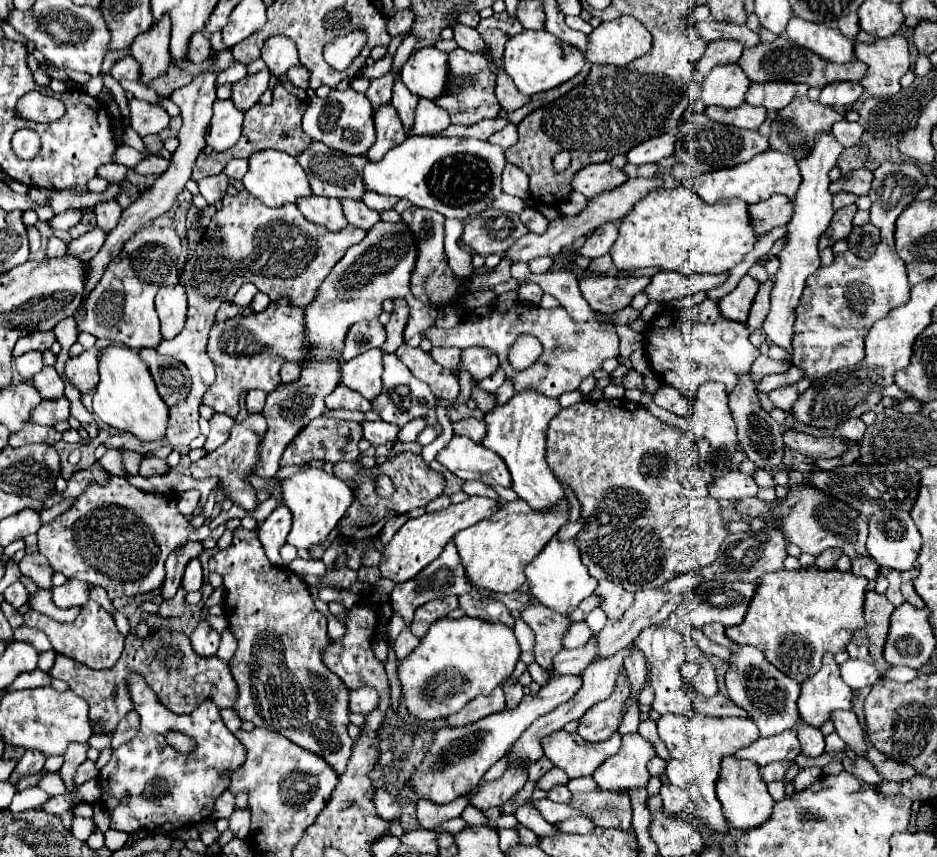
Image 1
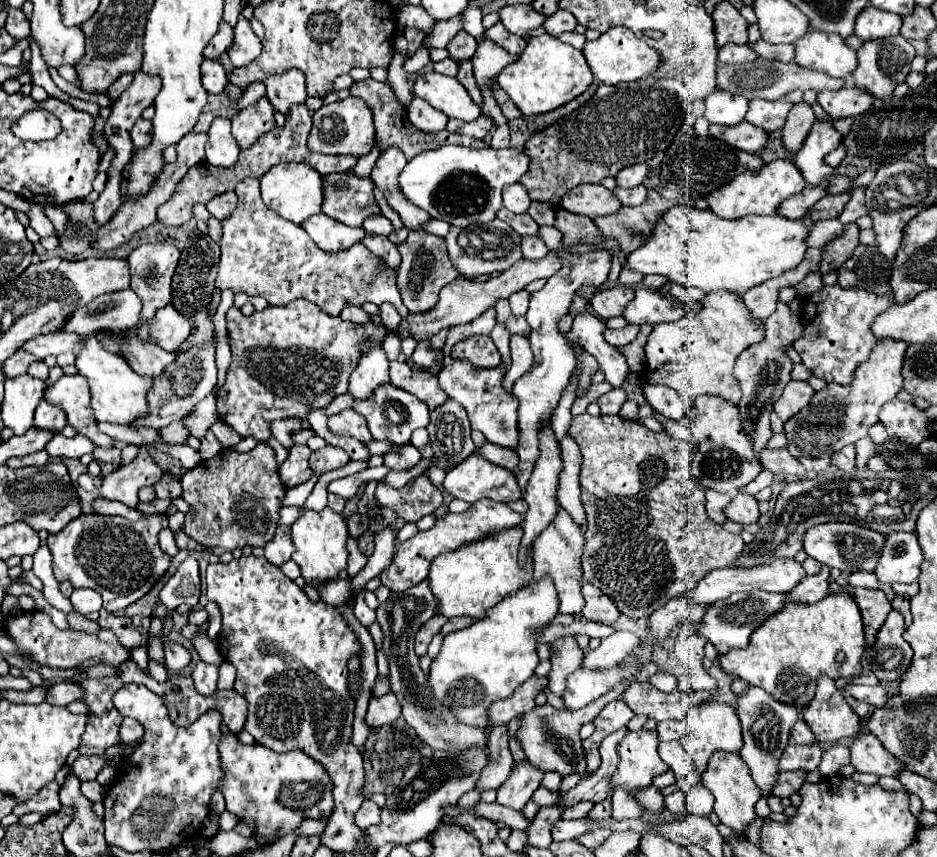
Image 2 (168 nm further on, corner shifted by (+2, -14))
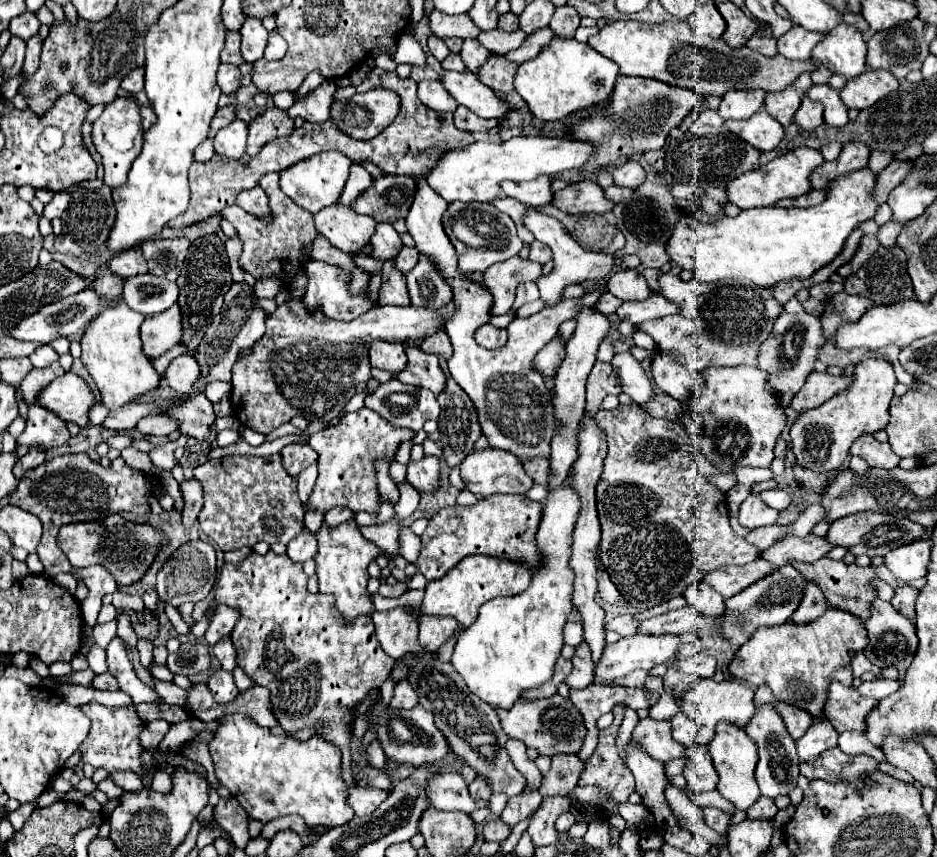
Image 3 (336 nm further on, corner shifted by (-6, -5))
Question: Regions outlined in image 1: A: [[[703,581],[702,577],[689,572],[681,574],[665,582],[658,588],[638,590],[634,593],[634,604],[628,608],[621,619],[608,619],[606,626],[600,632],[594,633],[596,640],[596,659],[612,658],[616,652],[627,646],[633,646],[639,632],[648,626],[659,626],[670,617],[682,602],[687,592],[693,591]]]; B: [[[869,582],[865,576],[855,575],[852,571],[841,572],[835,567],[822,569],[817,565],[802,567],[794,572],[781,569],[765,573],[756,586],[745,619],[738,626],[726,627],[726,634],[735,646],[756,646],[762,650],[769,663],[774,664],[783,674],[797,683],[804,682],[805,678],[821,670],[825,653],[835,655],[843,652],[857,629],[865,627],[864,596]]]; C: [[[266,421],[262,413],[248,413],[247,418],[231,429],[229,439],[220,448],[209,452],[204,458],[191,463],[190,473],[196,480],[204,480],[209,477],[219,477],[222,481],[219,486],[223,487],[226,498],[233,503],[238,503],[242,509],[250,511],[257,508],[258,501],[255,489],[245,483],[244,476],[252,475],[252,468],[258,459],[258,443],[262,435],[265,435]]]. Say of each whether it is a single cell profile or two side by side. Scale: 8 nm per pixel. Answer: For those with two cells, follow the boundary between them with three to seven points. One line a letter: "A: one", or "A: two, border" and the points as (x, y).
A: one
B: one
C: one

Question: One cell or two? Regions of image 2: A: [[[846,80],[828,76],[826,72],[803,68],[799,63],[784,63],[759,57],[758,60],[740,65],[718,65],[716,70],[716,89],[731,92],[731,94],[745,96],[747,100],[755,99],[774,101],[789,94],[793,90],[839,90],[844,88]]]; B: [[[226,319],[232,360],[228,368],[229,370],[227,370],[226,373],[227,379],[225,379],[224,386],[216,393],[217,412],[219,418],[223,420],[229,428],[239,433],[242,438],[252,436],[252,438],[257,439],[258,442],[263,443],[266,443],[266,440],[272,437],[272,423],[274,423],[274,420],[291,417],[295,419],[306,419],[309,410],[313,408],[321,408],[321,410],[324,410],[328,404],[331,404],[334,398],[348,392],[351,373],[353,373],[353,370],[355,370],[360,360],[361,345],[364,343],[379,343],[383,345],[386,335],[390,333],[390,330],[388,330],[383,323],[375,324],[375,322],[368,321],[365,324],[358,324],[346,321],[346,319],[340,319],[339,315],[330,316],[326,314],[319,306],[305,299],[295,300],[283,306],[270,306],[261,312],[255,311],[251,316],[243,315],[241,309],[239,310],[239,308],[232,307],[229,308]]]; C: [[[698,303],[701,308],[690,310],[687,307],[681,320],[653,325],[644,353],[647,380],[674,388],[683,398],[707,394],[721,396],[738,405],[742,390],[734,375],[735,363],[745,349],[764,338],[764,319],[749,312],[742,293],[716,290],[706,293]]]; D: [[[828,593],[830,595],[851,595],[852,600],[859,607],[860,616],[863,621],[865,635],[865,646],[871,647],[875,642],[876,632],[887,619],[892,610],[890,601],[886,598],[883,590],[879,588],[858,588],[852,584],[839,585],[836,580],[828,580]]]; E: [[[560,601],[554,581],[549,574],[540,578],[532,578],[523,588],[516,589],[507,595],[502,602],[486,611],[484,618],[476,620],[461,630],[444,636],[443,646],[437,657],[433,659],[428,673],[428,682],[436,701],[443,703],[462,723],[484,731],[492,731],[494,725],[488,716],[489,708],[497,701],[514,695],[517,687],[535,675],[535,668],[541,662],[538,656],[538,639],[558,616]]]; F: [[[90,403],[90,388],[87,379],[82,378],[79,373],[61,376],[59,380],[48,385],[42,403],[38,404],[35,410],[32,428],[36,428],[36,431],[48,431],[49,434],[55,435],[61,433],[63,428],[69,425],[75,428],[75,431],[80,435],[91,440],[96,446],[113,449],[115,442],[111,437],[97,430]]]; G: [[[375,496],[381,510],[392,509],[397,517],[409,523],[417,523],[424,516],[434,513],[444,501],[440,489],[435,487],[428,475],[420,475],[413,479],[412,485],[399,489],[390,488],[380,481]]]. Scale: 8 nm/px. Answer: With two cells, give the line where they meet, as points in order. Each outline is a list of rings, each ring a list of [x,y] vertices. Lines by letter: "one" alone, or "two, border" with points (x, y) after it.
A: one
B: one
C: one
D: one
E: one
F: two, border (44, 398), (63, 413), (68, 424)
G: one

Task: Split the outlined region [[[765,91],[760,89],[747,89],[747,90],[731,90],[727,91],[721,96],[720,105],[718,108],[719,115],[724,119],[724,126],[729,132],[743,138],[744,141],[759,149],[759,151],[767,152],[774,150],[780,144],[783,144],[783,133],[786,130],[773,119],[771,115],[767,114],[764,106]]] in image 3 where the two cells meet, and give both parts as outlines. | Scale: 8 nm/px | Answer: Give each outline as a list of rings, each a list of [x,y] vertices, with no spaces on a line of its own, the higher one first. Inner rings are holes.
[[[760,89],[731,90],[721,96],[718,108],[724,120],[747,120],[764,106],[765,91]]]
[[[763,107],[756,111],[750,119],[725,120],[723,125],[729,132],[743,138],[744,141],[762,152],[774,150],[784,143],[781,139],[786,130],[777,120],[768,115]]]

